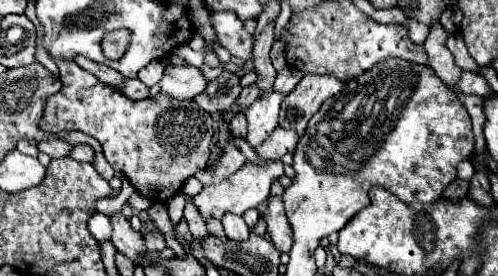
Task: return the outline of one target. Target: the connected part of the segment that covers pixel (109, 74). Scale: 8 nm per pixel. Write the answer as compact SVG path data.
M77 55L77 59L75 59L75 63L77 63L81 69L93 73L93 75L95 75L99 81L103 81L105 85L111 85L113 89L121 89L121 85L123 85L123 75L117 73L115 69L111 69L111 67L107 67L107 65L101 65L101 63L93 63L93 61L89 61L87 57L79 57L79 55Z

